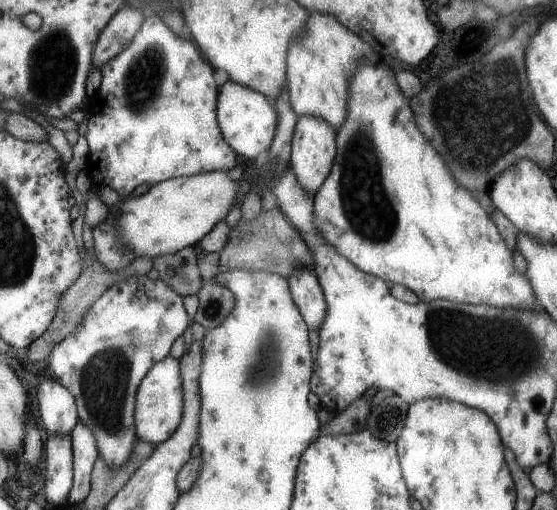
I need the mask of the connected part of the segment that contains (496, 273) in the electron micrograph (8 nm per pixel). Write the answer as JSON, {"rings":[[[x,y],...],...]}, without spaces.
{"rings":[[[359,63],[357,71],[350,81],[349,114],[343,122],[341,129],[337,131],[338,153],[334,161],[334,167],[329,177],[322,184],[321,189],[314,195],[315,220],[322,232],[323,240],[331,243],[343,256],[346,256],[355,267],[361,268],[364,272],[378,276],[386,280],[390,285],[401,284],[408,287],[419,296],[420,301],[433,301],[435,299],[447,299],[457,303],[473,305],[493,305],[493,307],[515,307],[524,313],[541,311],[539,309],[538,296],[535,295],[534,287],[531,287],[530,279],[524,273],[519,273],[515,267],[513,251],[507,247],[501,233],[497,235],[497,225],[489,219],[489,215],[481,209],[477,199],[469,193],[469,190],[461,183],[457,183],[455,175],[443,159],[437,155],[426,135],[418,127],[416,113],[411,104],[410,97],[403,95],[399,83],[395,81],[393,73],[385,69],[383,65],[375,67],[369,63]]]}

